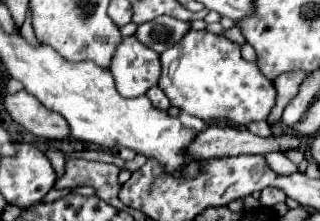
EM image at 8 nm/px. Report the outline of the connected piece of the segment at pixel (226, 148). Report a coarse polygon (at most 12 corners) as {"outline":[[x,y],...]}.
{"outline":[[209,126],[189,146],[189,158],[283,152],[297,134],[259,138]]}

